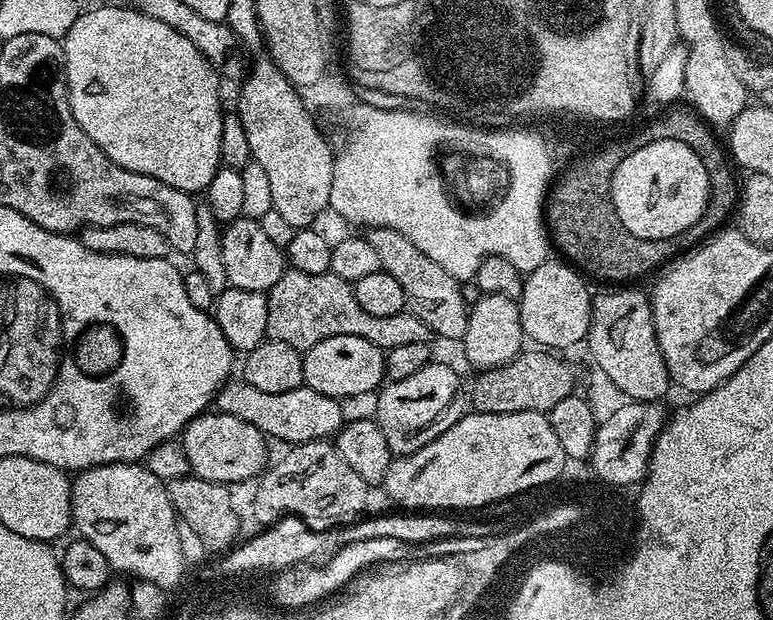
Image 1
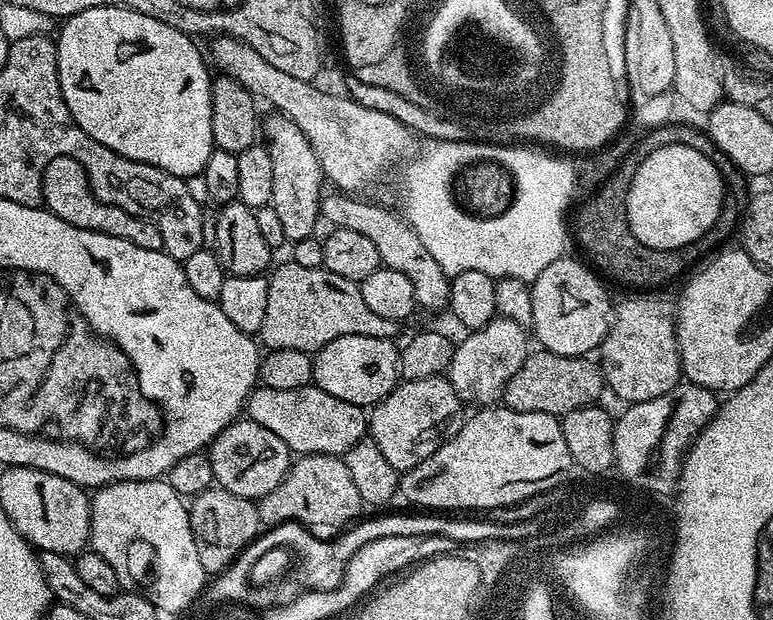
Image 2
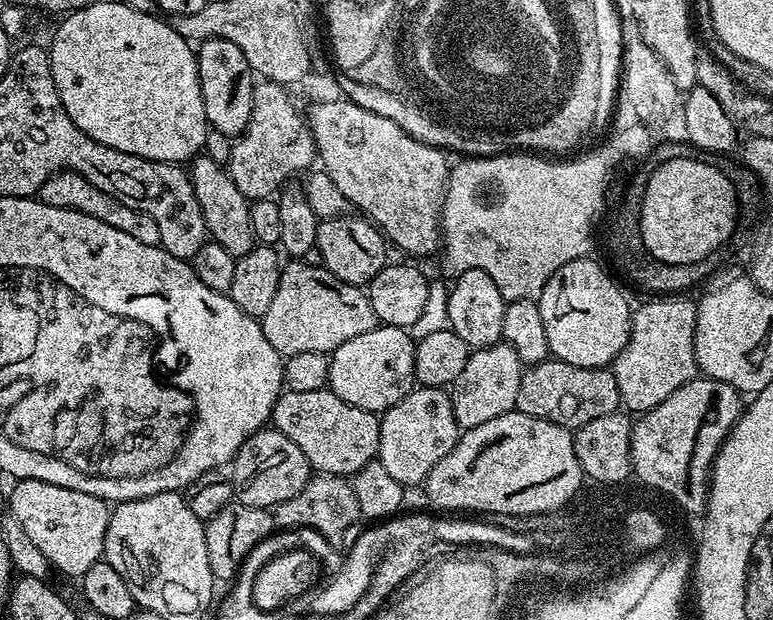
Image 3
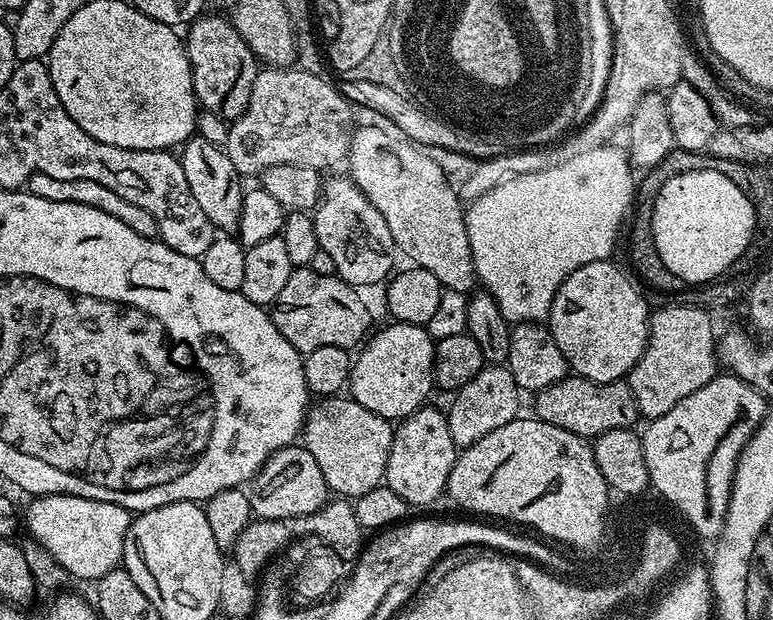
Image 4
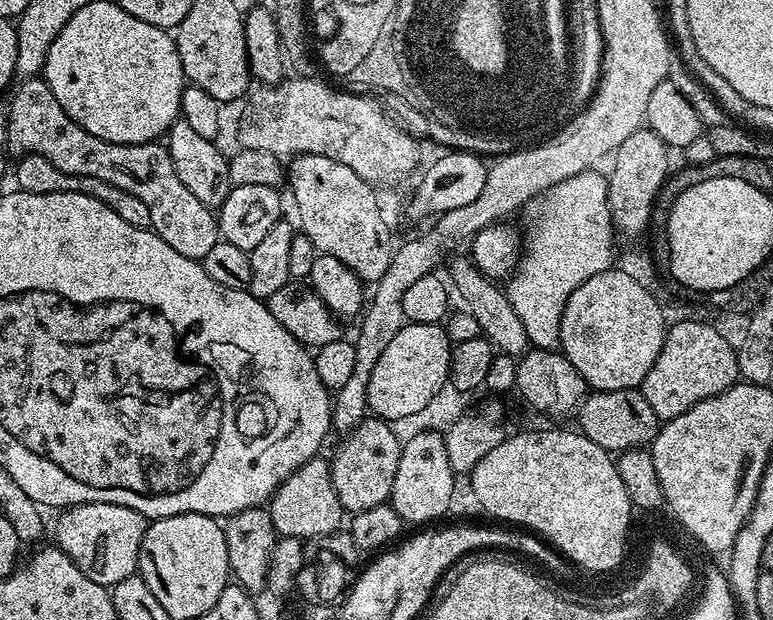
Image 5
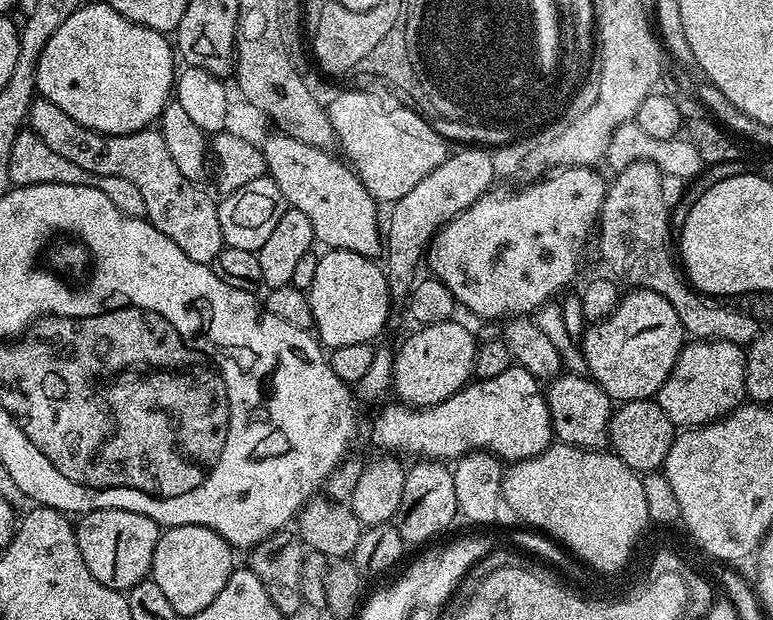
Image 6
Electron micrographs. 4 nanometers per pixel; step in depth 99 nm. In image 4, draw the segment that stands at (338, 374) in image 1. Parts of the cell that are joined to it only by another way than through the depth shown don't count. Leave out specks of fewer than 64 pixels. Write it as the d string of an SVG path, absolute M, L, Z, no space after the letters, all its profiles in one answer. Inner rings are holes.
M388 322L381 332L375 332L355 353L347 391L351 399L366 406L366 410L374 410L374 414L382 418L399 422L425 407L427 400L424 399L434 392L434 339L422 324Z

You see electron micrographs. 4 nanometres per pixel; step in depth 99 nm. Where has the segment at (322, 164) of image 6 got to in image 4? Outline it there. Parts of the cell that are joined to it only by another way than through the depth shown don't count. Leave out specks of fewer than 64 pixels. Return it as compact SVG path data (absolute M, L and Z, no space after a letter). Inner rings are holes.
M347 175L323 181L320 203L311 218L320 248L330 254L336 267L335 275L341 280L364 290L367 284L383 285L393 275L392 263L398 260L398 253L394 238L390 238L390 226L386 226L386 218L374 210L374 204Z

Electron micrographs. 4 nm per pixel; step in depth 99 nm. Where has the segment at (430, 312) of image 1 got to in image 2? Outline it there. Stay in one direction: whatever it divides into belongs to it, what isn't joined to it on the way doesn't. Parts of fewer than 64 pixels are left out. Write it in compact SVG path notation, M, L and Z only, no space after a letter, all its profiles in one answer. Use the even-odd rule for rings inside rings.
M339 190L321 195L320 215L325 225L328 223L332 228L358 230L358 234L370 238L370 242L374 242L378 249L381 265L390 270L398 270L398 274L406 274L406 278L410 278L414 285L416 303L421 309L436 312L439 308L444 310L449 307L450 278L444 273L442 266L434 262L430 250L426 250L422 238L418 238L418 234L408 225L403 215L396 213L395 216L390 209L383 208L380 204L371 204L368 198L357 198Z

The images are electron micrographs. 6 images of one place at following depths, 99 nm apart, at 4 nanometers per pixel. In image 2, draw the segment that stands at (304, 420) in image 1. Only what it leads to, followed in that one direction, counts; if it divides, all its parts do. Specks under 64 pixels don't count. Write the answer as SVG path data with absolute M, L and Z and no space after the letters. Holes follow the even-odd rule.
M315 383L302 386L298 390L274 390L257 386L252 389L246 405L247 419L266 426L273 434L278 434L282 442L293 454L309 456L326 454L343 457L359 440L368 436L368 416L359 404L342 402L334 394L317 388Z

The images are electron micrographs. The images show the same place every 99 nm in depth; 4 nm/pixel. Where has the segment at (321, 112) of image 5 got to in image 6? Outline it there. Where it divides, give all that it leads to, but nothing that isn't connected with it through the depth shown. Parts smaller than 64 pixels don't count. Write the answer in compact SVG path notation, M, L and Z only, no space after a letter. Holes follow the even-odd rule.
M363 91L340 92L332 101L327 101L326 109L336 135L335 143L344 151L343 159L377 202L385 200L385 205L391 206L410 194L434 166L442 166L450 154L450 144L431 130L411 132L390 113L384 112L384 104L376 94Z

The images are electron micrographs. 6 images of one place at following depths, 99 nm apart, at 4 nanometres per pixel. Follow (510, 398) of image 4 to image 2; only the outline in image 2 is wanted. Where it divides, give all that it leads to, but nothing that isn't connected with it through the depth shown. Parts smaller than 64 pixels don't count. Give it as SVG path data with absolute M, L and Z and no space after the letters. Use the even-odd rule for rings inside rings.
M496 316L482 328L473 330L466 334L466 338L455 345L451 358L451 366L447 371L447 376L454 386L455 393L461 401L470 406L490 406L497 403L505 388L506 382L518 372L518 369L525 362L530 351L530 338L527 329L520 323L512 319Z

